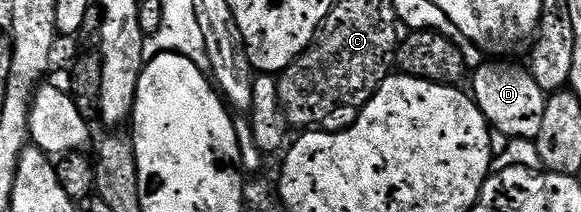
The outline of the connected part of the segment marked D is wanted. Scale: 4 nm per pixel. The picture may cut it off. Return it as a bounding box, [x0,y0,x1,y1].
[470,61,548,141]

